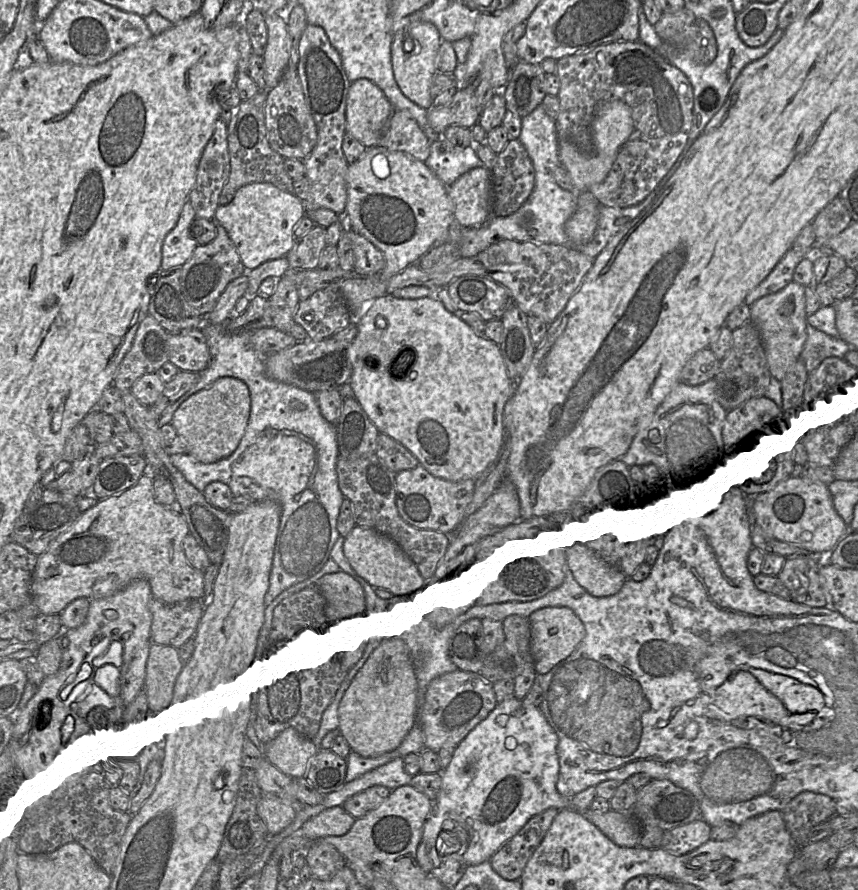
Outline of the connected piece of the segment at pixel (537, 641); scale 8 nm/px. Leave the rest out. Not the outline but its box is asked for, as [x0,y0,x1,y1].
[529,606,585,674]

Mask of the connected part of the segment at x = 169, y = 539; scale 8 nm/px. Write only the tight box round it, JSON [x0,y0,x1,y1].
[31,467,205,616]

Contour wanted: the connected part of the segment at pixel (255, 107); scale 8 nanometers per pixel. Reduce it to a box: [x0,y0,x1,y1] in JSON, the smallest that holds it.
[219,90,294,205]

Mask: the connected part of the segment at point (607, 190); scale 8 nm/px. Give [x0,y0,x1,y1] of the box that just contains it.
[555,41,693,208]

